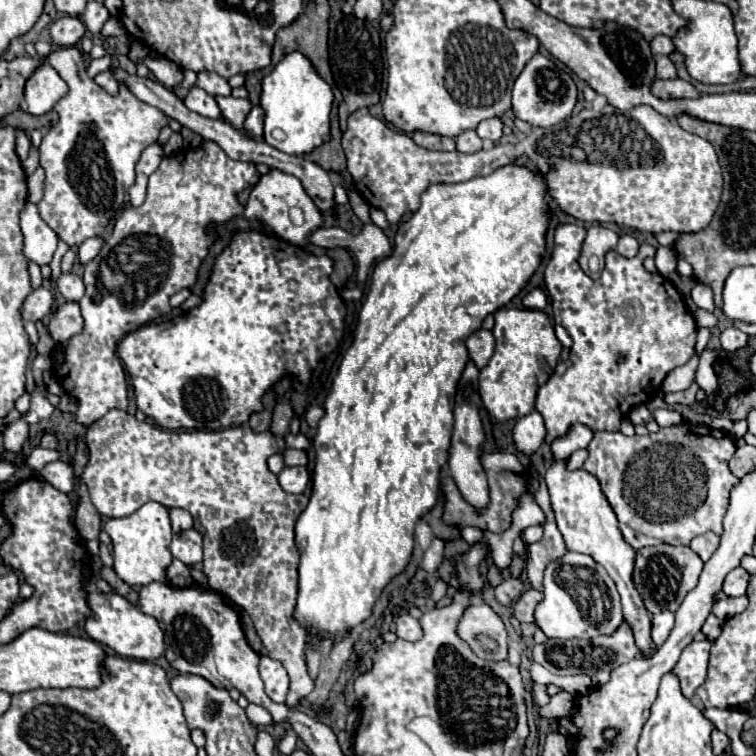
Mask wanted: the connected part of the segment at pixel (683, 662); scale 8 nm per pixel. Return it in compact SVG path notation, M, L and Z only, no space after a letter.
M709 640L691 642L683 650L677 666L673 668L673 674L679 678L681 692L683 692L685 698L693 698L695 690L705 682L707 662L709 662L709 648L711 648Z

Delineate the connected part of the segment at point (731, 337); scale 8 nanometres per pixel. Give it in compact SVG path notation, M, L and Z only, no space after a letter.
M733 326L721 332L721 348L727 350L727 352L733 352L737 348L743 348L747 344L747 340L749 340L749 336L745 332L733 328Z

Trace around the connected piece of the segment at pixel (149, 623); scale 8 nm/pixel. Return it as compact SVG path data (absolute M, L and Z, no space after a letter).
M91 578L85 586L87 590L87 598L89 598L89 606L91 606L91 616L85 622L85 632L99 644L115 650L121 656L127 658L137 658L137 660L157 660L165 654L165 636L157 624L157 620L153 620L151 616L143 614L141 610L137 610L129 600L125 600L123 596L111 592L111 594L101 594L95 588L95 580Z

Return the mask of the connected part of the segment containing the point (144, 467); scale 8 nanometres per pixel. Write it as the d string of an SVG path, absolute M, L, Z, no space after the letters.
M109 410L101 420L93 422L85 434L89 446L89 462L81 474L87 484L91 502L109 518L123 518L133 514L145 502L153 500L167 508L179 506L191 512L195 530L203 534L203 572L213 590L227 594L253 620L255 630L267 648L269 656L279 660L291 678L291 690L285 705L297 706L313 686L307 686L305 650L311 638L311 628L295 620L293 608L297 604L297 566L299 550L295 546L295 522L305 510L309 498L305 494L287 494L281 490L277 476L269 472L267 458L285 450L285 440L267 432L255 434L249 426L231 426L222 430L190 430L172 432L155 424L139 422L125 410Z

